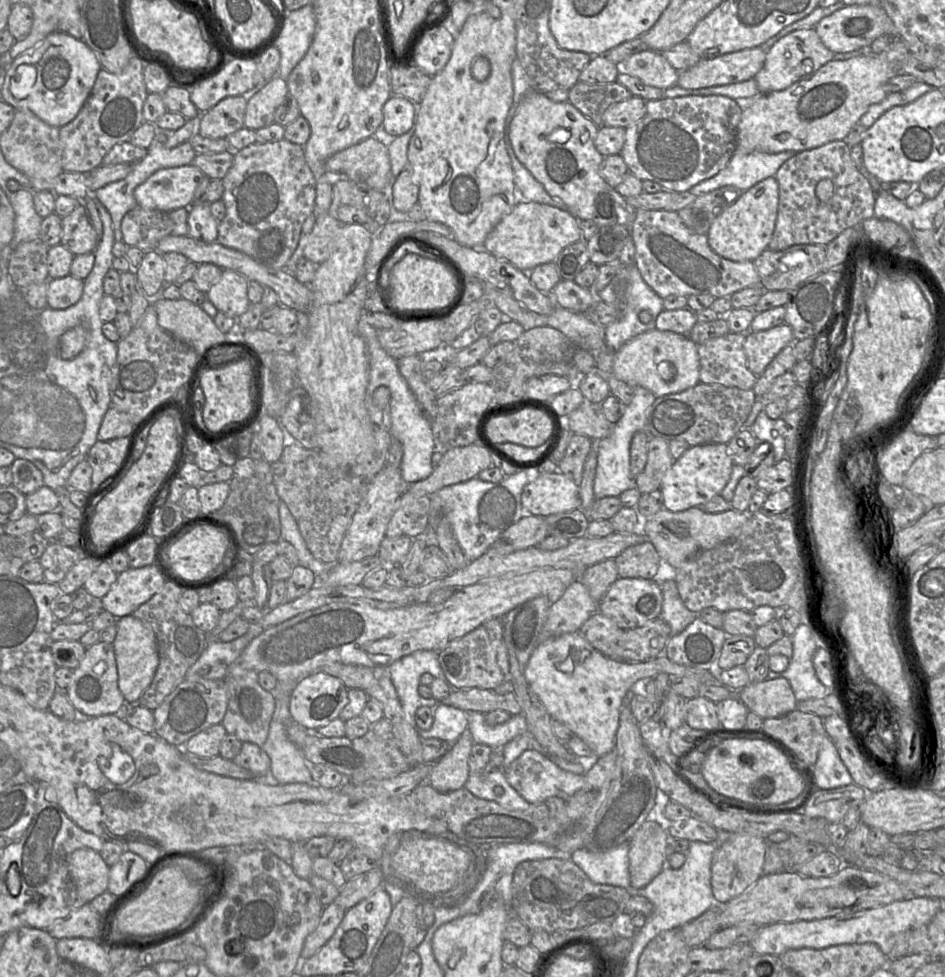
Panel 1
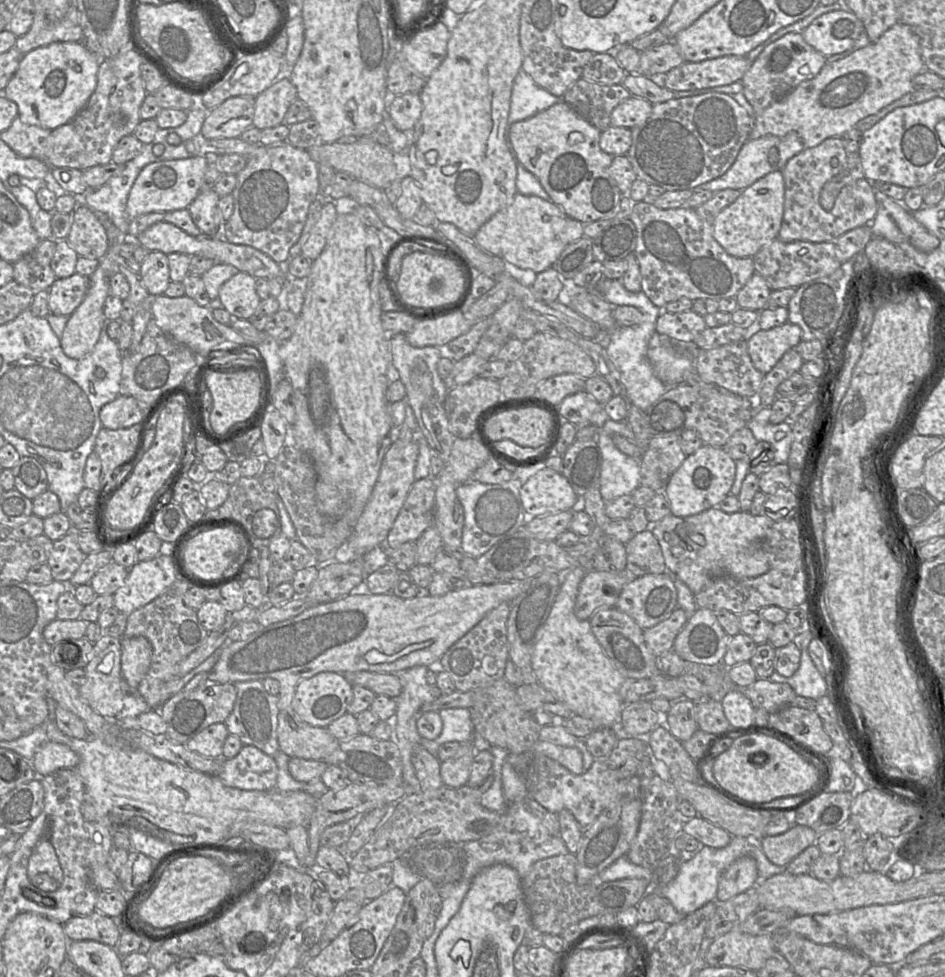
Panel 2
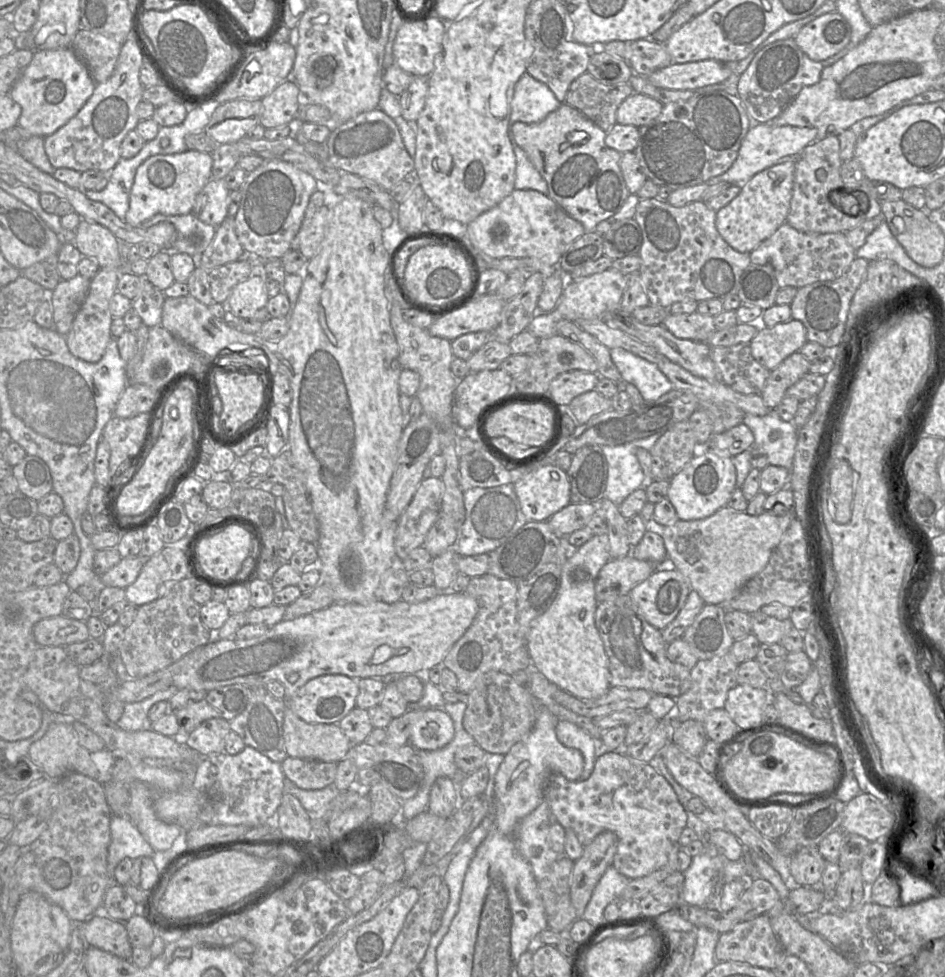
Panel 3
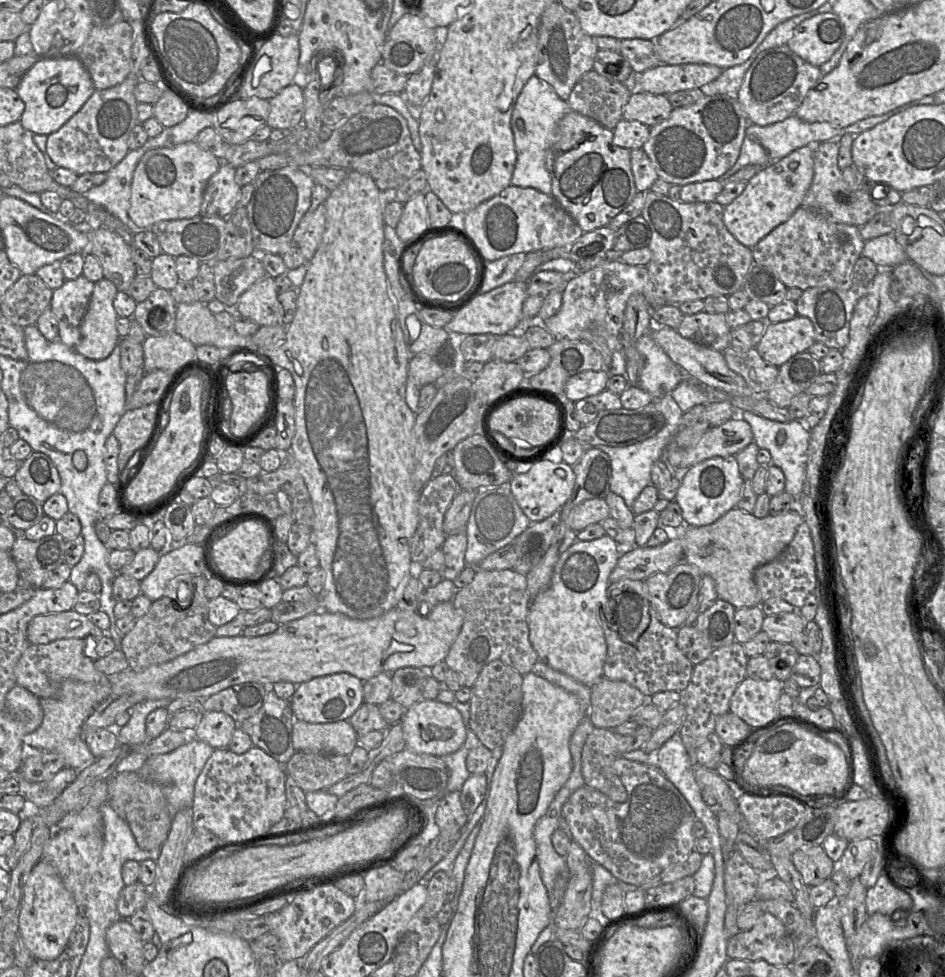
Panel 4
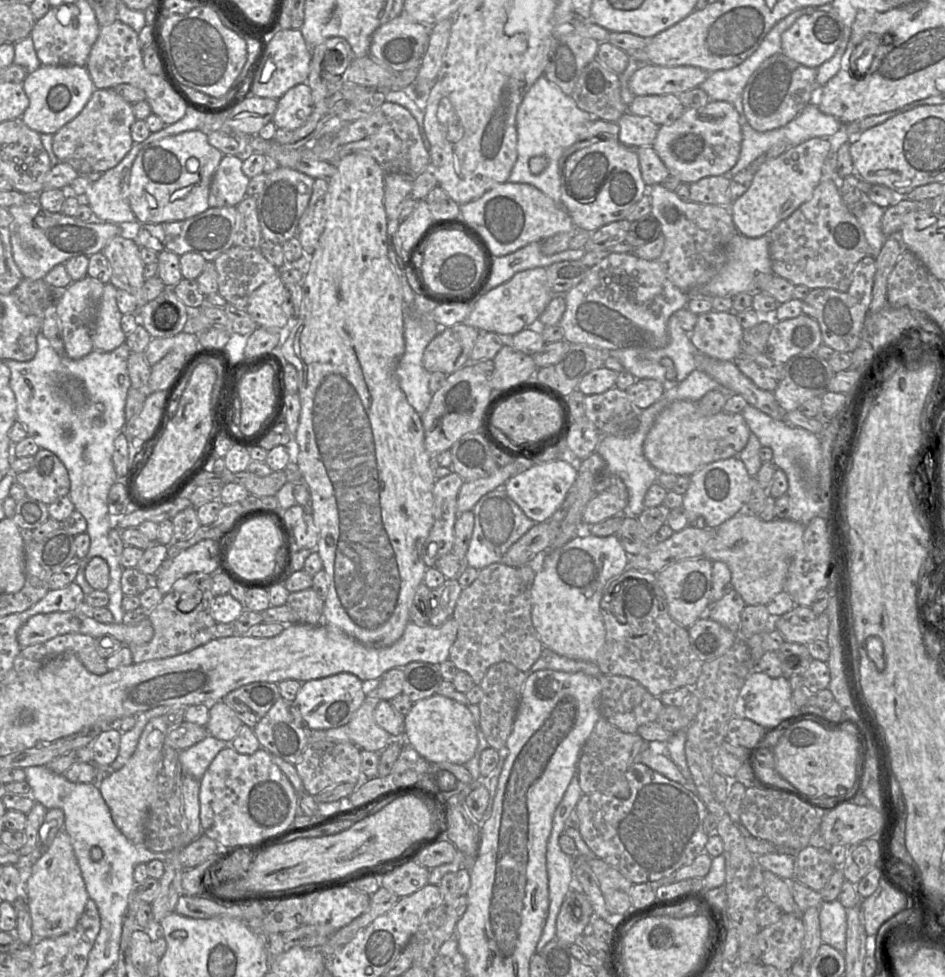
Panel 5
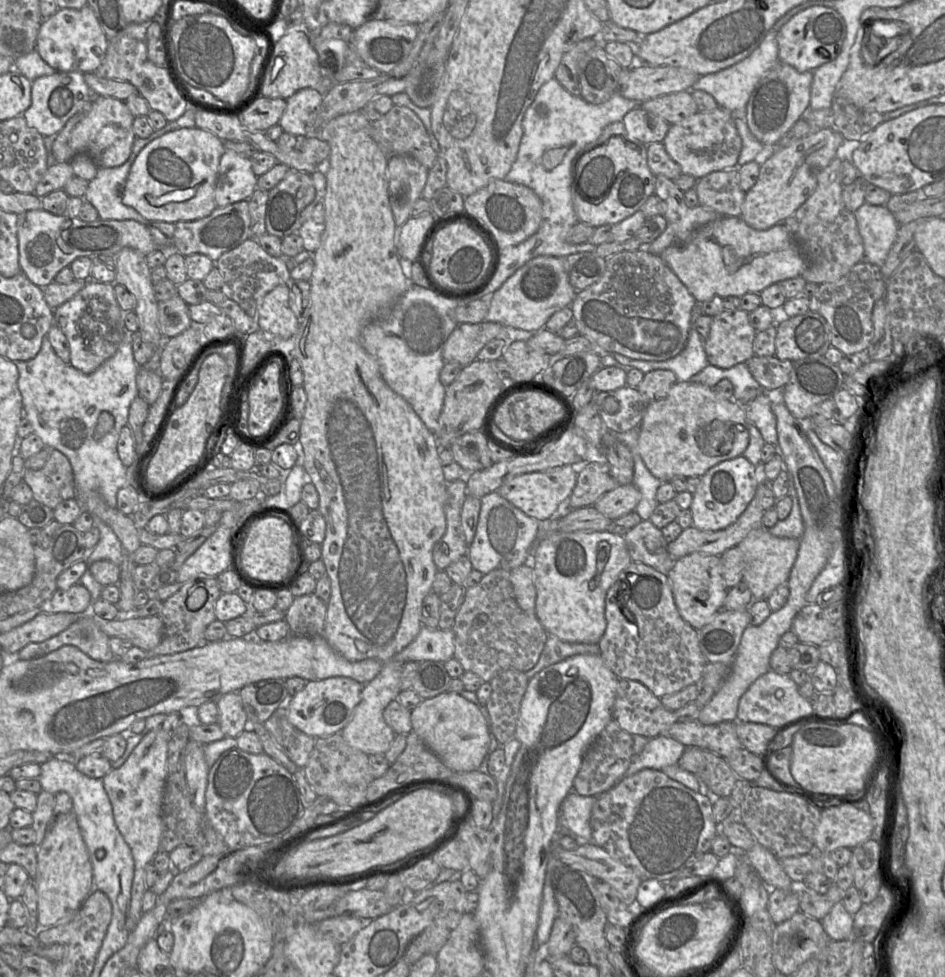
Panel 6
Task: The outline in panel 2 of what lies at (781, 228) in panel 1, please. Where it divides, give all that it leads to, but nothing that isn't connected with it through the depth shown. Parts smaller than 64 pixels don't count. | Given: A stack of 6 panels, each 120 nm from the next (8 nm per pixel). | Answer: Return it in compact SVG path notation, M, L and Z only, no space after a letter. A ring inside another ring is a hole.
M831 137L812 148L805 148L788 160L782 170L785 197L783 220L777 239L789 243L808 241L814 243L835 241L845 232L862 225L869 225L875 217L878 204L875 199L874 185L861 178L844 186L830 211L820 205L820 193L823 185L841 172L846 164L847 152L841 137Z

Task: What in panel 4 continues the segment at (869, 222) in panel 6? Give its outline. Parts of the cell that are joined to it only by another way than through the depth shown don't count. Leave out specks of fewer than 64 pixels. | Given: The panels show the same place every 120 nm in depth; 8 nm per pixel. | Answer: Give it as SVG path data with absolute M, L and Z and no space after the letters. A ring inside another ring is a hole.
M885 234L865 242L862 256L871 259L880 269L892 269L908 257L893 234Z

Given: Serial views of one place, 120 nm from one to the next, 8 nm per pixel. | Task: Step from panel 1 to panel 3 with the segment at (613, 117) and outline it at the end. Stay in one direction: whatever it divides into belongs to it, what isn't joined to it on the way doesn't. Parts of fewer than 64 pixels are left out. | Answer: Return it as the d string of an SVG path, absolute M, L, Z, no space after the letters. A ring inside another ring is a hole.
M634 92L618 107L616 122L621 125L633 125L639 128L657 118L662 108L663 104L660 101Z

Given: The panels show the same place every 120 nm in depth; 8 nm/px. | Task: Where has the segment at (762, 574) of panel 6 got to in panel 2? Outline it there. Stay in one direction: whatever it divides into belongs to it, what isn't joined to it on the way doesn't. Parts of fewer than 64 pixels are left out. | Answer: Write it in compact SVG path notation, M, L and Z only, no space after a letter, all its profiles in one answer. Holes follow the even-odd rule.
M712 507L686 517L669 514L659 522L652 524L648 522L646 530L651 531L658 540L667 569L683 581L695 595L708 581L719 576L753 578L765 574L770 569L770 563L767 554L763 551L762 542L773 523L774 521L766 515L751 515L744 511L726 513L718 507Z

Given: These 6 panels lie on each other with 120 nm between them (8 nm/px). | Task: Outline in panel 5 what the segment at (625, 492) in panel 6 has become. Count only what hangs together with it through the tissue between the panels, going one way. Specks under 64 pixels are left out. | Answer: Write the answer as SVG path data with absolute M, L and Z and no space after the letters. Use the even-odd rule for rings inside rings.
M607 491L591 499L586 505L582 522L586 527L600 523L616 515L625 515L628 501Z

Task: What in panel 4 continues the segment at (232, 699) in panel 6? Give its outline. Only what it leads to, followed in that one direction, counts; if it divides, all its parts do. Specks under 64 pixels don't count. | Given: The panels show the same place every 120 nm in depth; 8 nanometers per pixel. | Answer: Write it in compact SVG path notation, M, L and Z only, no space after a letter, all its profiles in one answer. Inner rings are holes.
M224 712L201 713L194 736L214 749L227 748L237 726L236 721Z

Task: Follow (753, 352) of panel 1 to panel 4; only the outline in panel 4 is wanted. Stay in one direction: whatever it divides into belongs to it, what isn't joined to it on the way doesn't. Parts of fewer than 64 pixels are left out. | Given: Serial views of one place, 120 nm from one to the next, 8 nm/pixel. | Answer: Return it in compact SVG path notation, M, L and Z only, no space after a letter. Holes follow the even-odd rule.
M797 315L790 320L768 324L755 348L766 362L780 367L796 354L807 351L815 342L811 320Z

